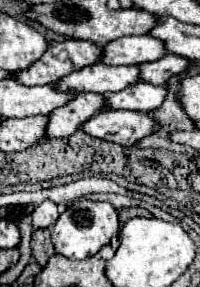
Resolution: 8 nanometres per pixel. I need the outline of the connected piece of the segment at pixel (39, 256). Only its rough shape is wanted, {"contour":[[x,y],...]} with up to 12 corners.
{"contour":[[49,229],[33,231],[35,261],[45,267],[55,253]]}

